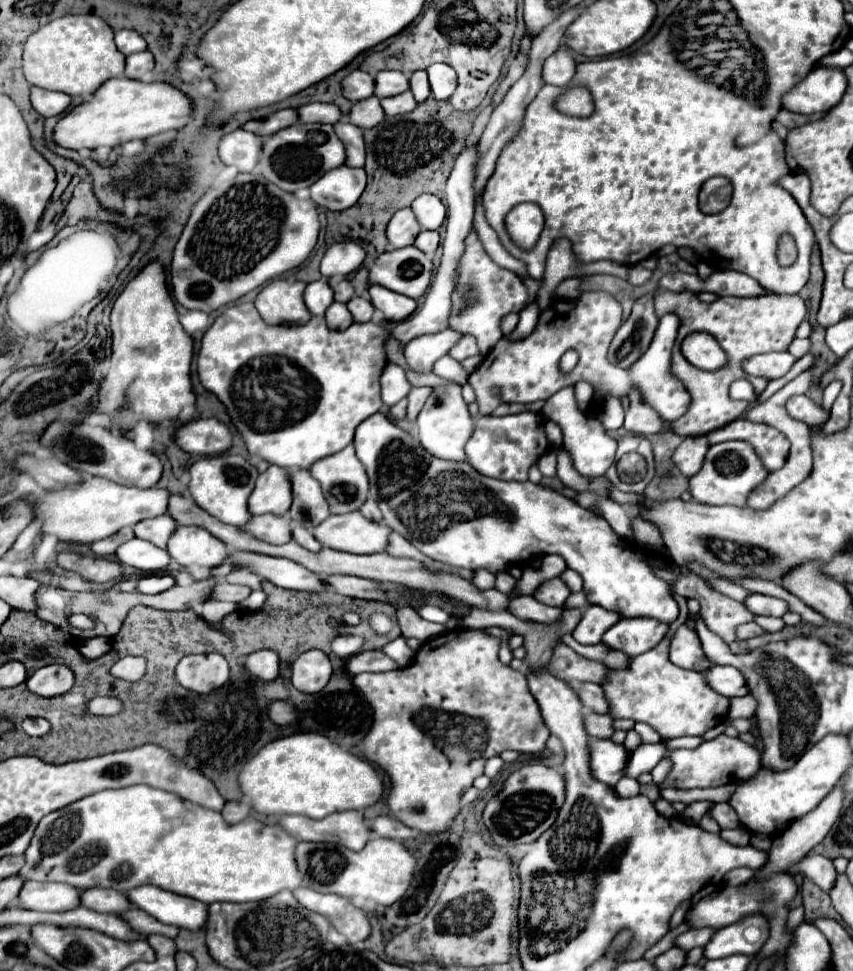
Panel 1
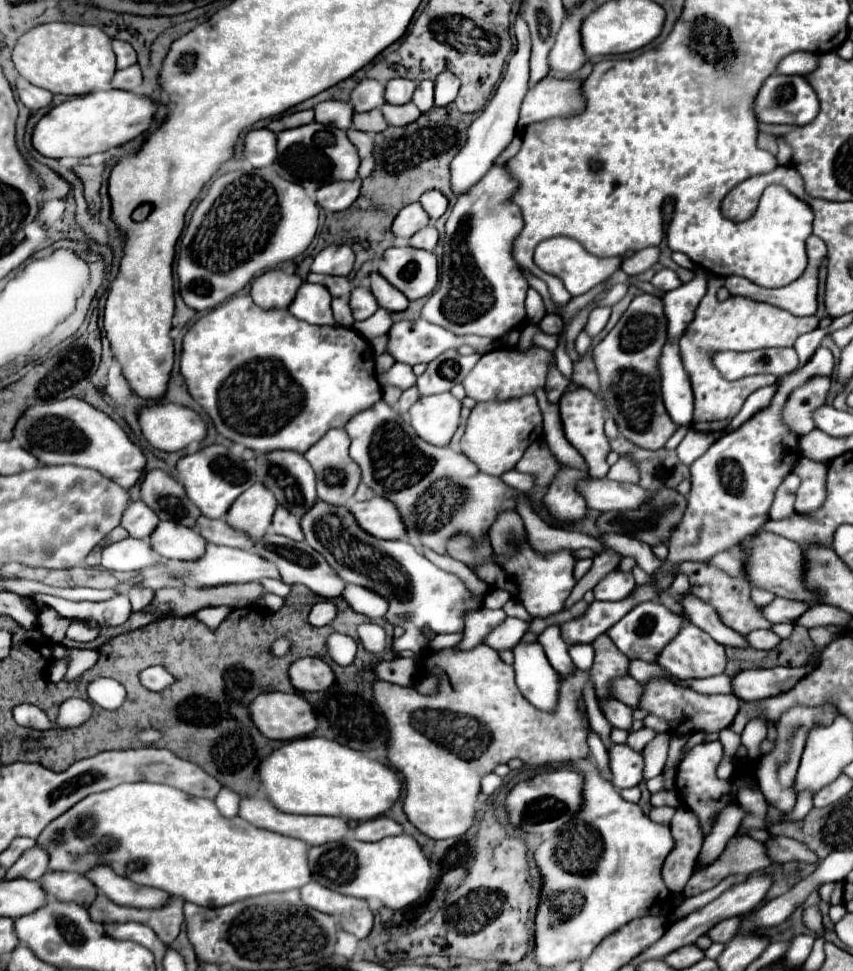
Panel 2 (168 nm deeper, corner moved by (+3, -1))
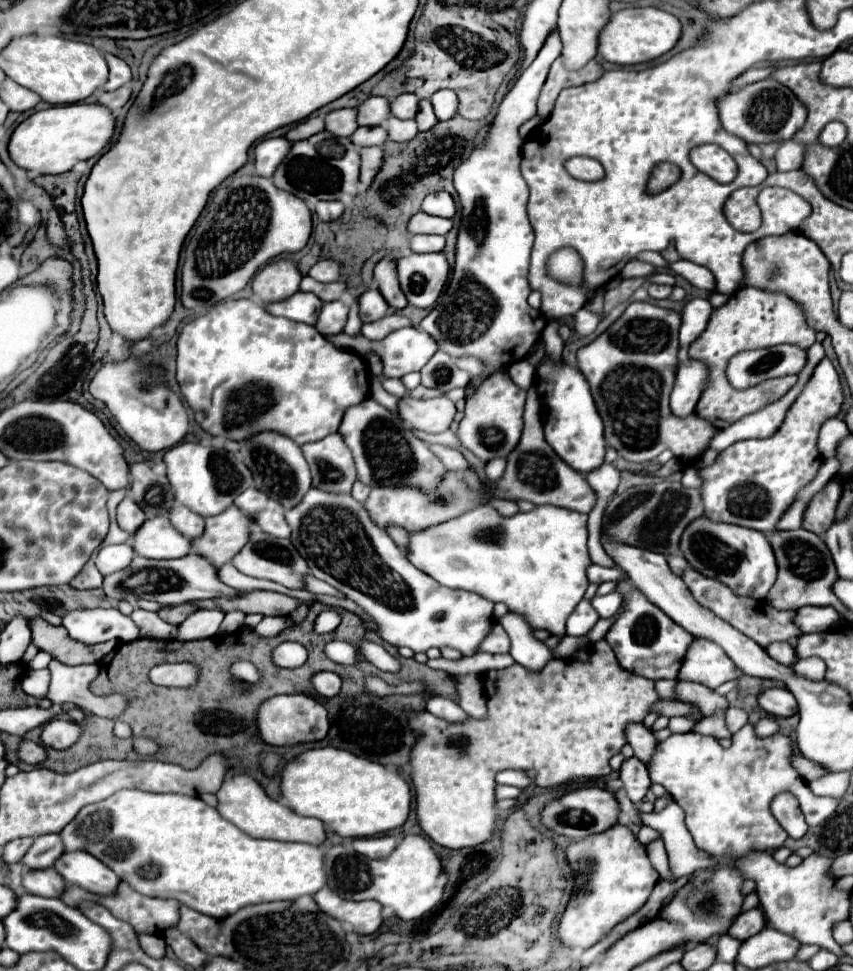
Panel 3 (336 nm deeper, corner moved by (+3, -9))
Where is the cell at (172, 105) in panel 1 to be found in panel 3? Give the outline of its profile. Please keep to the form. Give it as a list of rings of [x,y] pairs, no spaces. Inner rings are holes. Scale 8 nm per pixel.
[[[66,104],[40,110],[24,120],[10,138],[10,156],[20,166],[34,174],[64,174],[74,164],[102,156],[102,152],[118,136],[116,116],[102,104]]]

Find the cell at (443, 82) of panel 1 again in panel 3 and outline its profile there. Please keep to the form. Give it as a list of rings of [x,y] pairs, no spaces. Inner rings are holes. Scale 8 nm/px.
[[[438,90],[430,96],[430,102],[434,106],[434,112],[436,112],[438,120],[448,120],[456,114],[458,96],[454,94],[454,90]]]

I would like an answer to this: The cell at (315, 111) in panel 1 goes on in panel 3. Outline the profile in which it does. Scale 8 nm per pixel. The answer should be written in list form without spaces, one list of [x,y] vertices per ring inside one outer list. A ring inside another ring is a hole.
[[[342,108],[342,110],[332,110],[324,118],[326,130],[338,138],[348,138],[356,128],[356,110],[354,108]]]

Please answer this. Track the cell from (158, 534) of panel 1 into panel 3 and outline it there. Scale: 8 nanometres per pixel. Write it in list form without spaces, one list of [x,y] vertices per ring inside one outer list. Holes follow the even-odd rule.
[[[124,498],[118,504],[116,520],[122,530],[126,530],[128,534],[134,534],[134,530],[138,530],[138,526],[142,526],[142,522],[146,520],[146,514],[142,514],[142,510],[138,510],[138,506],[134,506],[130,498]]]

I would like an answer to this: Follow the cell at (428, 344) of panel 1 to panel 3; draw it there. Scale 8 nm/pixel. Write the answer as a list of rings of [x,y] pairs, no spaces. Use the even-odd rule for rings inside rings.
[[[408,326],[408,328],[400,328],[392,334],[388,334],[384,340],[378,340],[378,342],[372,342],[364,336],[348,336],[348,334],[336,334],[334,338],[328,338],[334,346],[340,346],[340,348],[346,348],[346,350],[352,350],[360,356],[370,356],[370,354],[378,354],[384,362],[384,376],[386,378],[402,378],[404,374],[410,374],[410,372],[418,372],[422,370],[422,366],[434,356],[434,352],[438,350],[438,344],[434,342],[434,338],[430,334],[426,334],[424,330],[420,328],[414,328],[414,326]]]

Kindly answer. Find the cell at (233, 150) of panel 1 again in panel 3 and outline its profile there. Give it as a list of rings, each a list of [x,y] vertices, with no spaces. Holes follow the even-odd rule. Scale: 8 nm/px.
[[[264,138],[254,148],[254,168],[258,176],[272,176],[286,158],[292,142],[286,138]]]

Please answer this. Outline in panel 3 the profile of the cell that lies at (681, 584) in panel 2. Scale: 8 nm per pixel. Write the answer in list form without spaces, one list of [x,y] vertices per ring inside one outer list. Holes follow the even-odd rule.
[[[672,554],[672,556],[668,556],[668,564],[670,564],[672,572],[674,572],[674,574],[678,574],[678,576],[682,576],[682,572],[688,568],[686,558],[682,558],[680,554]]]

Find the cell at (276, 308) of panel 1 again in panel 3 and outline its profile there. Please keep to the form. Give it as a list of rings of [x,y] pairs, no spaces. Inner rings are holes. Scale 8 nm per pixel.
[[[276,260],[276,262],[270,262],[268,266],[264,266],[256,274],[256,278],[252,282],[252,290],[264,304],[282,302],[288,296],[298,292],[300,280],[302,280],[302,276],[292,262]]]

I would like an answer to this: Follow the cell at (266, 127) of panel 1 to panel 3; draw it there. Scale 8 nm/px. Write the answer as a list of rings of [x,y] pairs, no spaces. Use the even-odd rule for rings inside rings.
[[[310,116],[310,118],[302,120],[298,126],[294,126],[294,128],[286,134],[286,140],[290,140],[290,142],[306,140],[306,138],[318,134],[320,130],[324,130],[324,120],[322,120],[320,116]]]

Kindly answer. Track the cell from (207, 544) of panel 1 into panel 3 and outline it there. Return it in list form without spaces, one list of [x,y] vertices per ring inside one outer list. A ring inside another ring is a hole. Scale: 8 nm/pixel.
[[[164,516],[146,520],[140,530],[134,534],[134,550],[138,556],[156,558],[156,560],[174,560],[190,554],[192,542],[182,538],[170,526],[170,520]]]

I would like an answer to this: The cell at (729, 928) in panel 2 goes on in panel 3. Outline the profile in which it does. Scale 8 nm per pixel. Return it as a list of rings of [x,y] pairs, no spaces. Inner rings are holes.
[[[752,908],[752,910],[740,914],[740,916],[734,920],[734,924],[732,924],[730,930],[728,930],[728,936],[732,936],[732,938],[736,938],[736,940],[742,942],[742,940],[758,934],[762,928],[764,928],[762,910],[760,910],[760,908]]]

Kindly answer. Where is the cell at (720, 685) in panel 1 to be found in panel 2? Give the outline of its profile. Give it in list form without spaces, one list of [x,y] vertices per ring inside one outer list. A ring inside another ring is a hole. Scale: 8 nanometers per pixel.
[[[776,666],[768,670],[744,670],[736,678],[732,678],[734,696],[746,702],[772,698],[772,696],[792,690],[804,674],[808,674],[806,666],[798,666],[798,668]]]

